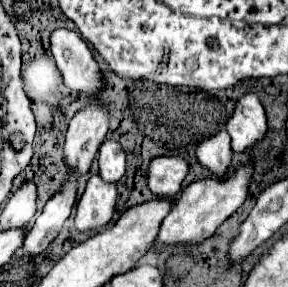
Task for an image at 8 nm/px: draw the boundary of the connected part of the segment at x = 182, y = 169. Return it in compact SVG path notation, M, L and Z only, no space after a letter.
M158 156L150 162L146 184L156 196L176 196L188 174L188 162L180 156Z

